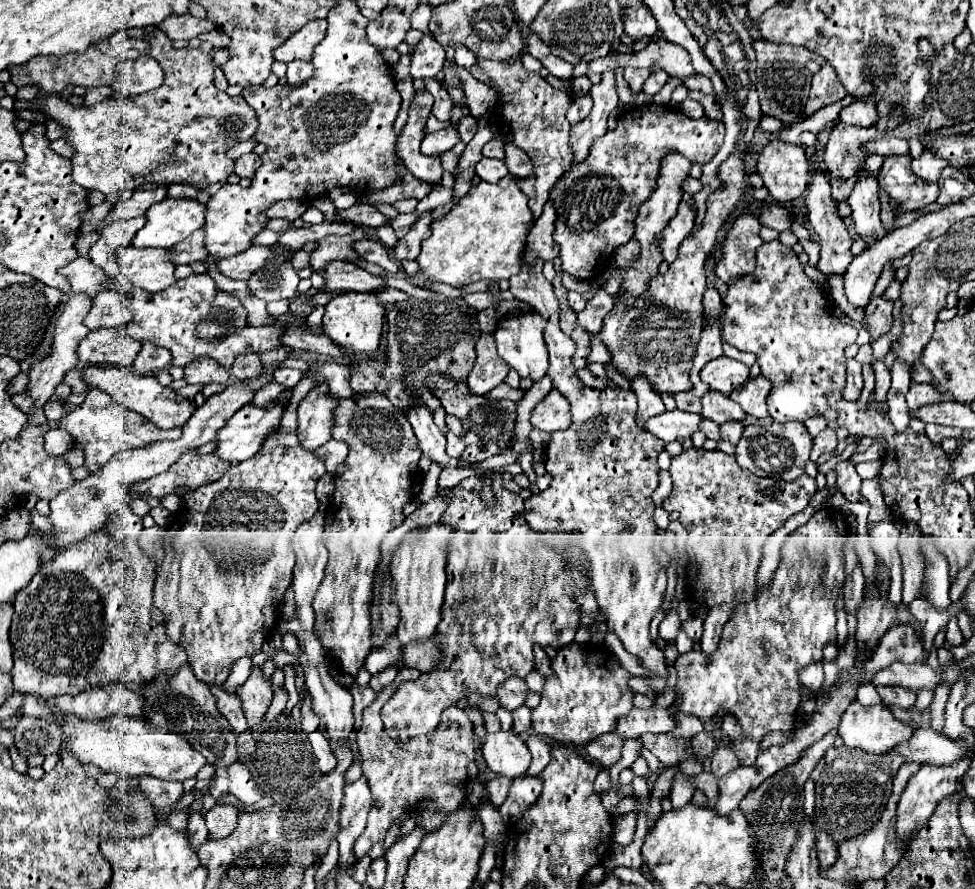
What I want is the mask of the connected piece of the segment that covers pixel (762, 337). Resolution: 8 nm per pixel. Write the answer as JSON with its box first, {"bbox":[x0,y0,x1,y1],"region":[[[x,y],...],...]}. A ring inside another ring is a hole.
{"bbox":[722,239,858,423],"region":[[[776,239],[762,243],[758,249],[758,265],[752,273],[740,275],[726,283],[726,293],[722,295],[722,339],[740,351],[750,351],[756,355],[762,375],[772,383],[768,395],[768,413],[774,421],[800,421],[804,423],[812,415],[824,415],[826,421],[836,419],[836,403],[842,399],[846,385],[846,355],[844,349],[856,341],[858,329],[846,325],[834,317],[834,305],[830,297],[812,281],[800,267],[798,257],[790,247]]]}

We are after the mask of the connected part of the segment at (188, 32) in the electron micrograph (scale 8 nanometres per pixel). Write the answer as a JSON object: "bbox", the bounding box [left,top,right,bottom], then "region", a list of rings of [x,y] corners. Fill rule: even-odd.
{"bbox":[160,13,216,41],"region":[[[186,13],[182,17],[178,15],[172,15],[168,19],[164,19],[164,23],[160,23],[160,29],[172,39],[184,39],[184,41],[190,41],[192,37],[198,37],[202,33],[208,33],[212,29],[216,29],[216,25],[212,25],[210,21],[206,19],[196,19],[194,15]]]}

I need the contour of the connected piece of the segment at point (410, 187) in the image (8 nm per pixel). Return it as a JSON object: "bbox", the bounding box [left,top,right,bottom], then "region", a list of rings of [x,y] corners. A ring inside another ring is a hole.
{"bbox":[360,157,432,205],"region":[[[396,157],[396,173],[398,173],[398,179],[390,187],[384,187],[384,189],[378,189],[378,191],[370,191],[370,193],[362,195],[360,201],[362,203],[370,203],[370,205],[376,205],[376,203],[394,205],[396,201],[410,199],[410,197],[422,199],[424,195],[428,195],[428,191],[432,191],[432,187],[428,187],[426,183],[420,183],[406,169],[406,165],[404,165],[404,161],[400,157]]]}

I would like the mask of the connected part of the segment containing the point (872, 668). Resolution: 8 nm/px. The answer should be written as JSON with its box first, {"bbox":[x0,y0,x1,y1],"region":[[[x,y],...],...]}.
{"bbox":[860,623,924,683],"region":[[[898,623],[886,631],[870,661],[864,663],[860,671],[860,683],[870,683],[872,673],[876,673],[876,669],[888,667],[892,661],[924,661],[922,637],[914,631],[910,623]]]}

